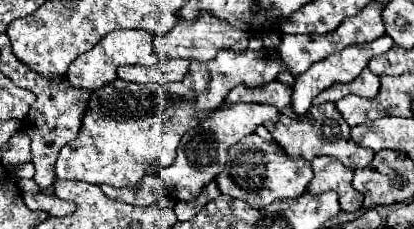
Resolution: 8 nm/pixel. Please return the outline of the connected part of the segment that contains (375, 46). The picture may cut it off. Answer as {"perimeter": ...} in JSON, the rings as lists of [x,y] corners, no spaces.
{"perimeter":[[[383,34],[381,38],[377,38],[377,40],[369,42],[369,44],[347,46],[347,48],[341,50],[339,54],[331,54],[329,58],[323,58],[321,62],[315,62],[305,74],[299,74],[299,76],[295,78],[295,84],[293,84],[293,110],[295,110],[297,114],[305,114],[305,112],[311,108],[313,98],[315,98],[321,90],[325,90],[325,88],[329,88],[331,84],[337,84],[337,82],[351,82],[353,78],[359,76],[359,72],[369,64],[369,60],[371,60],[373,56],[385,54],[391,46],[393,46],[393,40],[391,40],[387,34]]]}

